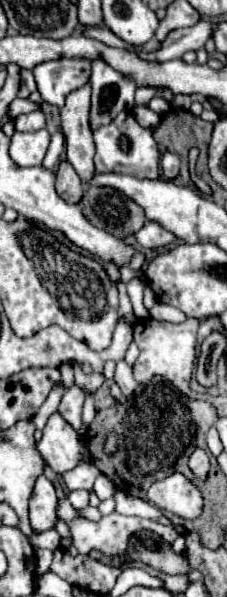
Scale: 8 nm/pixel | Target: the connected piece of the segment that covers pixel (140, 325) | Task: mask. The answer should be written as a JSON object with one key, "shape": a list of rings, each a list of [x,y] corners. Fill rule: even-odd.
{"shape":[[[156,319],[138,321],[134,325],[134,341],[140,347],[140,357],[134,363],[134,379],[144,385],[154,375],[160,375],[162,379],[170,381],[176,389],[180,389],[184,395],[196,397],[194,391],[190,389],[192,367],[196,361],[196,331],[198,331],[196,319],[188,319],[180,325],[164,323],[164,321],[156,321]],[[178,349],[182,349],[182,355],[178,355]]]}

